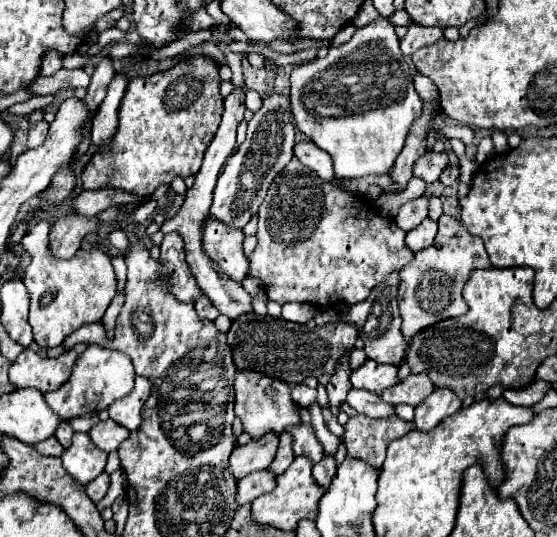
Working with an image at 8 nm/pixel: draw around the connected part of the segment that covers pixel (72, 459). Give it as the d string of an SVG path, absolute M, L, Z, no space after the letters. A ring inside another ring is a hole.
M74 434L72 446L66 448L60 458L62 458L66 472L76 482L86 486L90 480L94 480L96 476L100 476L104 472L106 456L108 454L104 454L104 452L96 450L96 446L92 446L92 440L88 438L88 434Z

